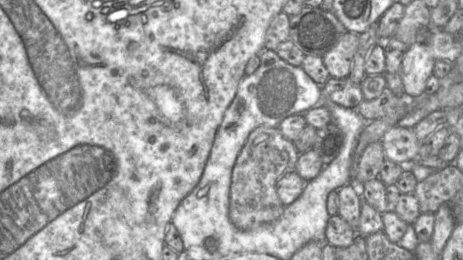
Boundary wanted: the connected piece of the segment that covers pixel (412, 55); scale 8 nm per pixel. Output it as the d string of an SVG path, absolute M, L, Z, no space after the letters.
M427 43L409 46L401 63L401 78L407 98L423 96L428 78L433 74L435 59Z

